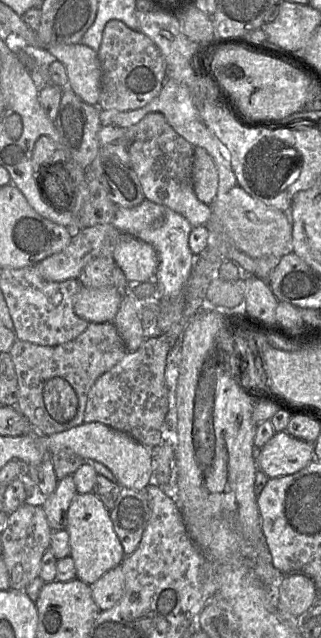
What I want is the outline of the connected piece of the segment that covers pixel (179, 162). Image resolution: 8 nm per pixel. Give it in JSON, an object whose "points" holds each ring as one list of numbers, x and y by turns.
{"points":[[158,112,149,113,137,124,123,129,130,156,130,166,140,182,145,199,163,205,182,215,193,228,206,225,211,217,211,208,198,200,192,180,195,147,178,135,168,124,165,117]]}

